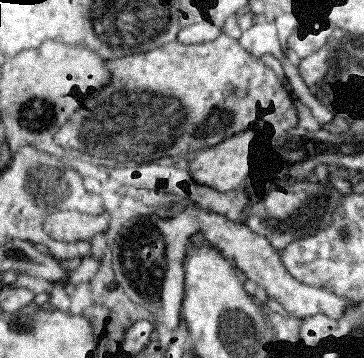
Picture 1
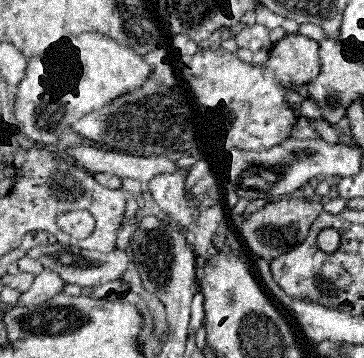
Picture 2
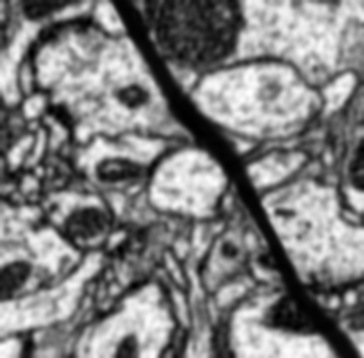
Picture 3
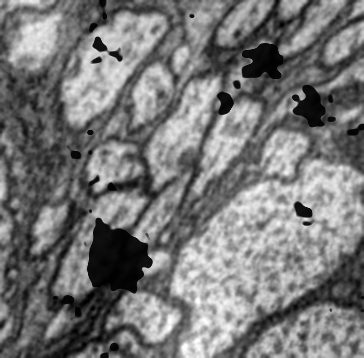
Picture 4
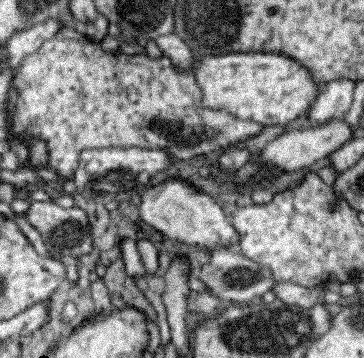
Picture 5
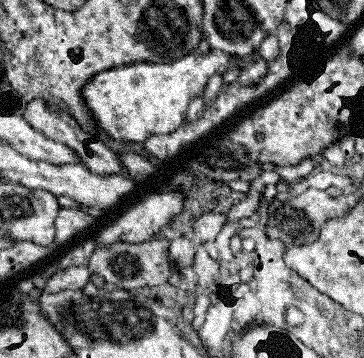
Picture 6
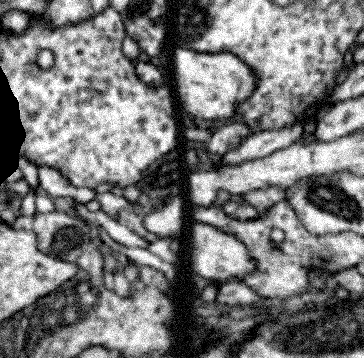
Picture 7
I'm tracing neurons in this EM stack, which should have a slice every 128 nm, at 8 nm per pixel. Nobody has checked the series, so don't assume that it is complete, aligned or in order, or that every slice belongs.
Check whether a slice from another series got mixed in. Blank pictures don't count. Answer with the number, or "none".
4

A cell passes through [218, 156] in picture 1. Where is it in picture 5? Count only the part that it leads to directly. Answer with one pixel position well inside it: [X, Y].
[177, 209]

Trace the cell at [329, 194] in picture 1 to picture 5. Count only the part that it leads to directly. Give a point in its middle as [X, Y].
[65, 232]

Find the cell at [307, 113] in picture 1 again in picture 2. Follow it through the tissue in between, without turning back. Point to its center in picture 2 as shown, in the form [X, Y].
[302, 130]

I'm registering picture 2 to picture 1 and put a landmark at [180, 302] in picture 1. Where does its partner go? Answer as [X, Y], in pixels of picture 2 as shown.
[192, 296]

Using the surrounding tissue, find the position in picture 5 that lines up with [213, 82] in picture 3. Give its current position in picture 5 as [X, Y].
[234, 68]

